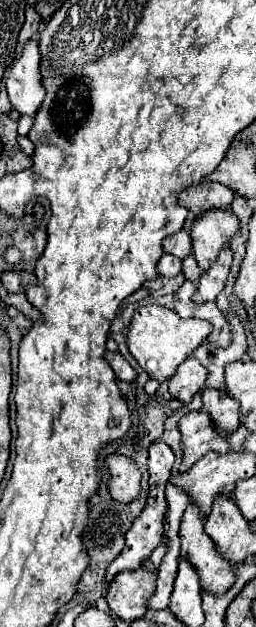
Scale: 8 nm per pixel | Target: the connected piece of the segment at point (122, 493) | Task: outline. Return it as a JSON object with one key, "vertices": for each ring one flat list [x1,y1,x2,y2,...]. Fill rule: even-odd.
{"vertices":[[113,453,105,457,105,467,111,475,107,483,109,495,119,503,129,503,131,499,135,499,135,495,139,493,139,481,141,481,141,473,135,461,125,455]]}

